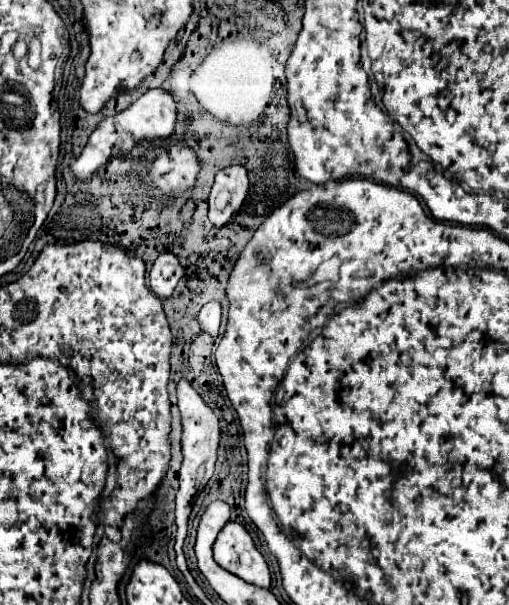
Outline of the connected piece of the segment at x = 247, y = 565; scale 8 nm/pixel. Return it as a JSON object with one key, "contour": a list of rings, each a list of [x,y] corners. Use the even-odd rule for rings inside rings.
{"contour":[[[229,521],[213,545],[213,555],[223,569],[241,577],[243,581],[263,589],[271,587],[269,565],[257,551],[251,535],[243,525]]]}

